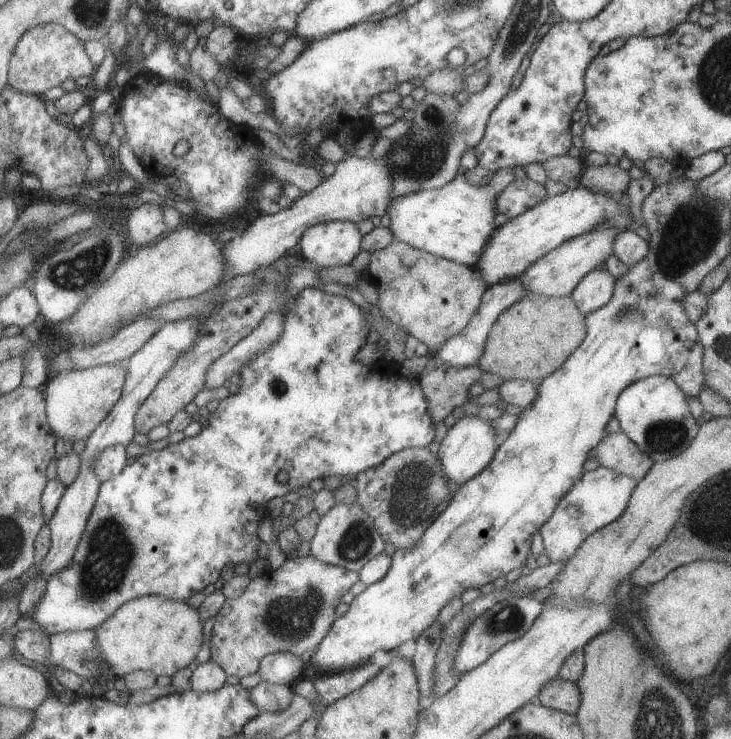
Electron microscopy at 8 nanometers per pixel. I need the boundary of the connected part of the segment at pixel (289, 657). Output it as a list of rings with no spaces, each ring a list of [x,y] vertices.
[[[278,652],[260,660],[258,674],[263,681],[278,685],[291,686],[297,683],[304,671],[305,663],[290,652]]]

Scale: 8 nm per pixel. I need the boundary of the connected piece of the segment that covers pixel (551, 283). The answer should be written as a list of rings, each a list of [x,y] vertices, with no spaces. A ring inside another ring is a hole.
[[[604,226],[594,228],[588,234],[582,234],[578,238],[568,240],[566,244],[562,244],[559,248],[548,252],[546,256],[538,258],[534,264],[530,264],[528,268],[520,274],[518,280],[524,284],[528,294],[536,296],[546,296],[546,298],[562,298],[572,295],[576,289],[578,282],[582,280],[588,272],[596,268],[605,268],[605,262],[610,255],[614,255],[613,245],[614,238],[625,232],[625,230],[616,230],[614,226]]]

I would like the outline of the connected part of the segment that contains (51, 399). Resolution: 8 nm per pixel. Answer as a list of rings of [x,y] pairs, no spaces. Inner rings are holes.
[[[126,361],[89,367],[82,370],[62,371],[44,387],[47,418],[56,438],[86,441],[98,424],[114,409],[124,390],[128,376]]]

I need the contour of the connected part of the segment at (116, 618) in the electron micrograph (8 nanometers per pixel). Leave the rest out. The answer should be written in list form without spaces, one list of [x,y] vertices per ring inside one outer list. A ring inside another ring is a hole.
[[[142,596],[122,604],[110,618],[96,630],[96,644],[102,652],[102,658],[112,667],[116,677],[124,677],[128,672],[144,670],[156,677],[172,677],[178,670],[187,668],[195,661],[203,643],[202,618],[196,608],[184,600],[174,601],[164,596]]]

